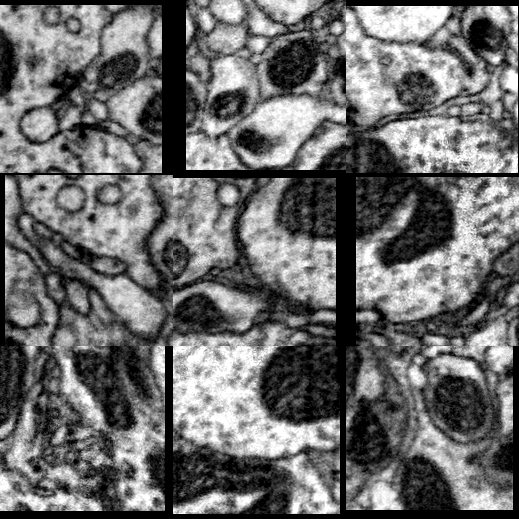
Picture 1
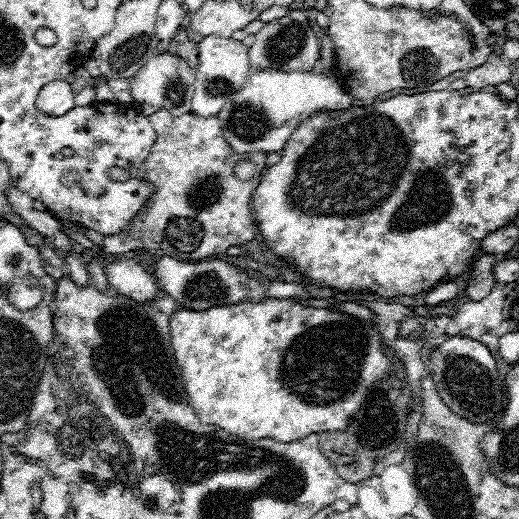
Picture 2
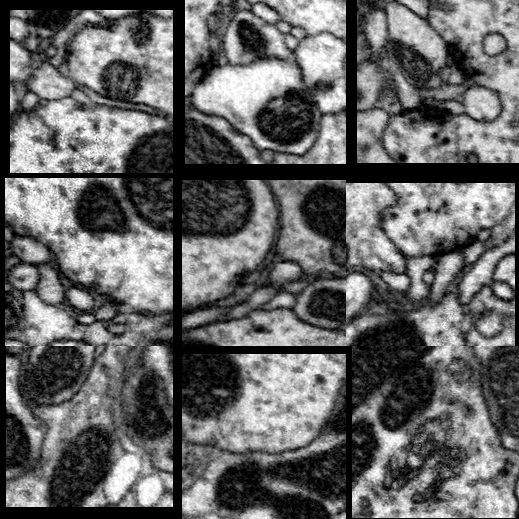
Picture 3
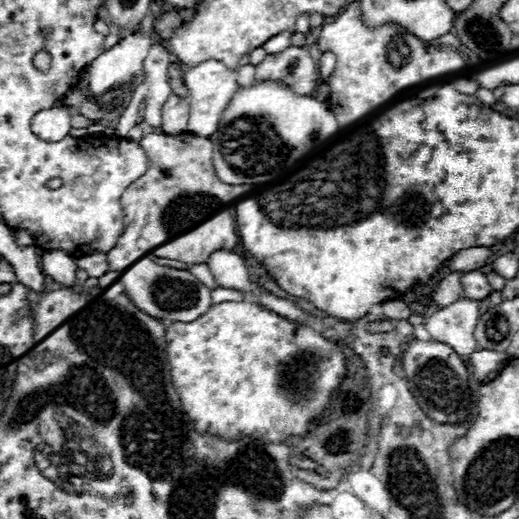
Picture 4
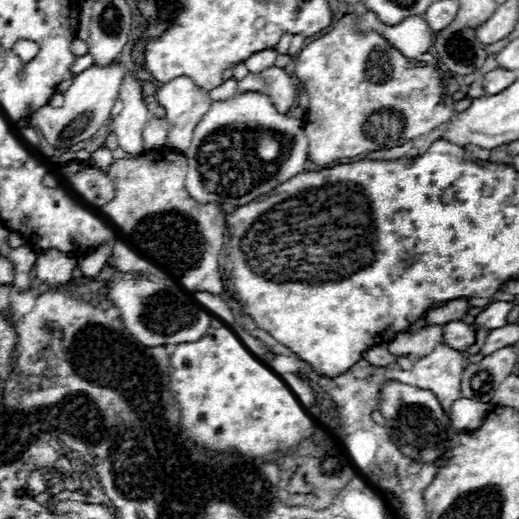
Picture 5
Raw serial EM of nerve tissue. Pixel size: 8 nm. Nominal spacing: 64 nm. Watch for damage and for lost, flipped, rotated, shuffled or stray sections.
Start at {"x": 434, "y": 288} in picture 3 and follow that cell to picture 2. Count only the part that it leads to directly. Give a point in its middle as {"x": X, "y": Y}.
{"x": 77, "y": 269}

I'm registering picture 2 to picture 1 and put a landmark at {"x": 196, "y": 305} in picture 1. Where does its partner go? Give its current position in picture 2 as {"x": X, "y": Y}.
{"x": 213, "y": 280}

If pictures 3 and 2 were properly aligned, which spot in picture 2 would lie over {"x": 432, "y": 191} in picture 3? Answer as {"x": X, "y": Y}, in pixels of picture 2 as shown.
{"x": 88, "y": 165}

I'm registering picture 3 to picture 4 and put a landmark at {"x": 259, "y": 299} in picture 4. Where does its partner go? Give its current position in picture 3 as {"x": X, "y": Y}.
{"x": 250, "y": 305}

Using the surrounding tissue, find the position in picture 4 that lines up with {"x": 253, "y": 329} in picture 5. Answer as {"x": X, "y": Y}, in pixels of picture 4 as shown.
{"x": 268, "y": 283}

